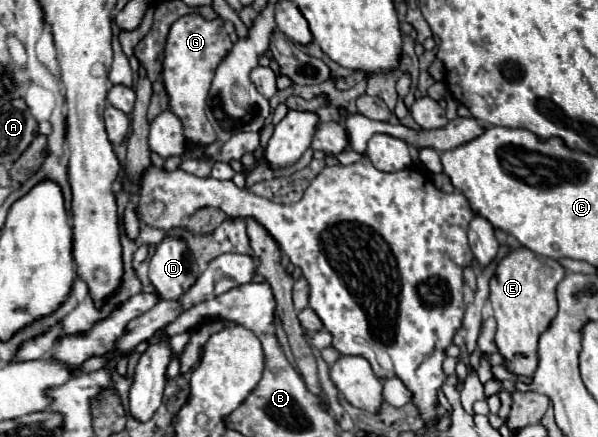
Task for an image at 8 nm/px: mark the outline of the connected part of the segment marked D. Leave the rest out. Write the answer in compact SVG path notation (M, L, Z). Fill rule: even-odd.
M163 237L155 247L155 255L149 259L149 279L161 299L177 299L193 281L197 281L199 269L187 241L181 237Z

